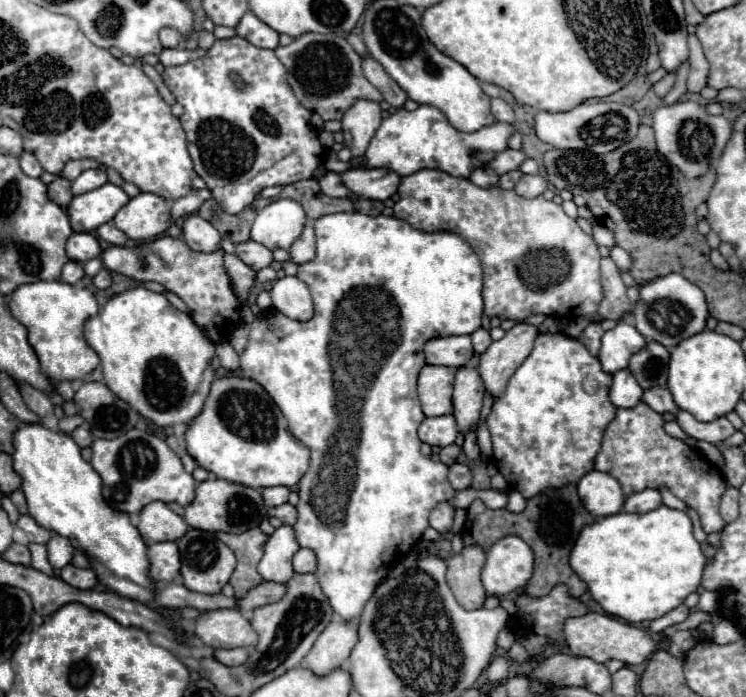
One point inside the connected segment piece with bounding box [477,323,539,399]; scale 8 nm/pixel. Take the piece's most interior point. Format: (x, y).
(496, 365)

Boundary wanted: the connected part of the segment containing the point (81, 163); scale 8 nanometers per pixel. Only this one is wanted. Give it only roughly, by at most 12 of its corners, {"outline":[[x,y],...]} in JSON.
{"outline":[[95,159],[69,161],[61,177],[73,181],[87,169],[97,169]]}

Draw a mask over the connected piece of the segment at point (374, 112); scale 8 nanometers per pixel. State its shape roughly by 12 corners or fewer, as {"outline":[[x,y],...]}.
{"outline":[[359,99],[341,119],[345,145],[363,157],[381,125],[379,103]]}

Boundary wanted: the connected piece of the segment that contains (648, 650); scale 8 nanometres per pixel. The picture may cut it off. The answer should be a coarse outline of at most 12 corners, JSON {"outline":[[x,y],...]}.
{"outline":[[601,613],[563,625],[573,655],[639,665],[661,649],[645,629]]}

